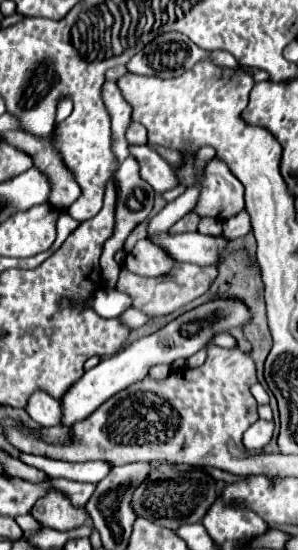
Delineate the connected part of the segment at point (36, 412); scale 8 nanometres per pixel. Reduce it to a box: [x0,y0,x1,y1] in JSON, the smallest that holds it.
[25,390,61,424]

